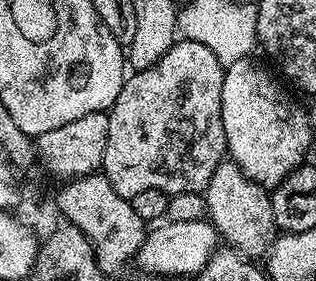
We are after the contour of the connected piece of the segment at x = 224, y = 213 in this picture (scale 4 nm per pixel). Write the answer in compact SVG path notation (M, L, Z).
M231 160L221 162L210 176L210 184L203 193L208 205L207 217L216 228L217 235L224 238L229 247L249 260L260 260L272 248L278 231L274 220L272 195L265 187L258 185L238 164Z

